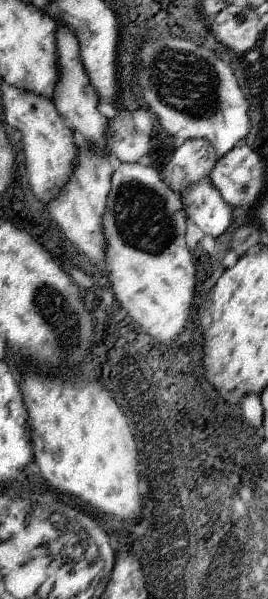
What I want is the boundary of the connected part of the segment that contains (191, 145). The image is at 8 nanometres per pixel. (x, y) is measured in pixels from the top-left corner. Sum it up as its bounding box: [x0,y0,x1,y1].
[162,140,216,194]

